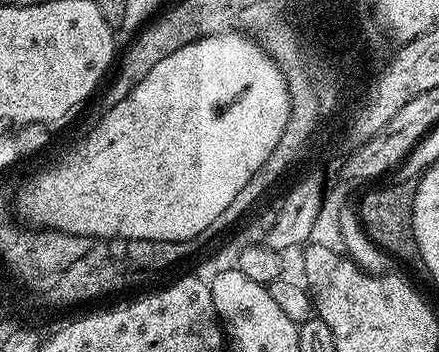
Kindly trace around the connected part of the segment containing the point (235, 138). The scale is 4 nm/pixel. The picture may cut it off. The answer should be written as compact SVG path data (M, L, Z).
M243 32L211 34L198 41L186 43L183 47L165 56L154 64L148 75L137 82L127 98L121 100L103 115L104 118L87 134L84 142L79 142L60 162L52 164L48 170L35 174L27 182L27 199L23 206L32 227L50 228L62 233L79 234L89 238L132 238L133 240L187 241L199 235L206 235L209 224L233 201L233 196L241 191L253 174L261 168L286 126L291 114L290 93L287 91L286 76L279 71L275 60L266 55L254 37Z

